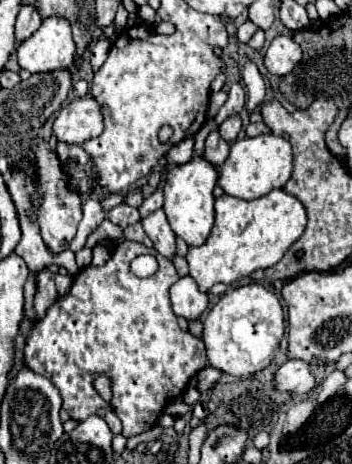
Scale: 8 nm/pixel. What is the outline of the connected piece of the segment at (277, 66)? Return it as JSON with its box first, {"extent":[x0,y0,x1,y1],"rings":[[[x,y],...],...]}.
{"extent":[264,36,300,76],"rings":[[[278,36],[270,42],[264,64],[270,74],[286,76],[300,62],[300,46],[292,40],[292,36]]]}

